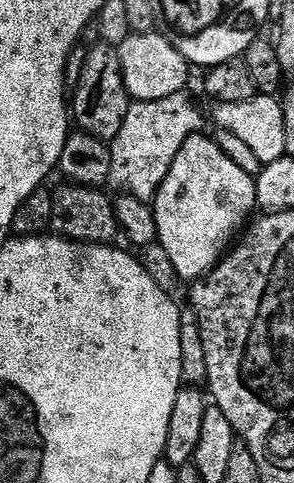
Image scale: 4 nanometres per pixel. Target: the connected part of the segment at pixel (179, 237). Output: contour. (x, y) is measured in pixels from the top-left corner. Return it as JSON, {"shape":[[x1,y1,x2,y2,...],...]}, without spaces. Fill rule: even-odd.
{"shape":[[200,132,185,140,181,152,177,152,177,160,173,160,173,168,169,168,169,176,165,176,153,203,159,242,165,248,165,252,169,252,169,260,173,260,173,268,177,268,180,279,183,280,207,277,232,245,231,237,244,229,245,223,257,210,253,175,241,172,241,168,237,168,237,164,233,164,233,160,229,160,229,156,221,152,214,137,207,135,206,138,205,135,206,133]]}

